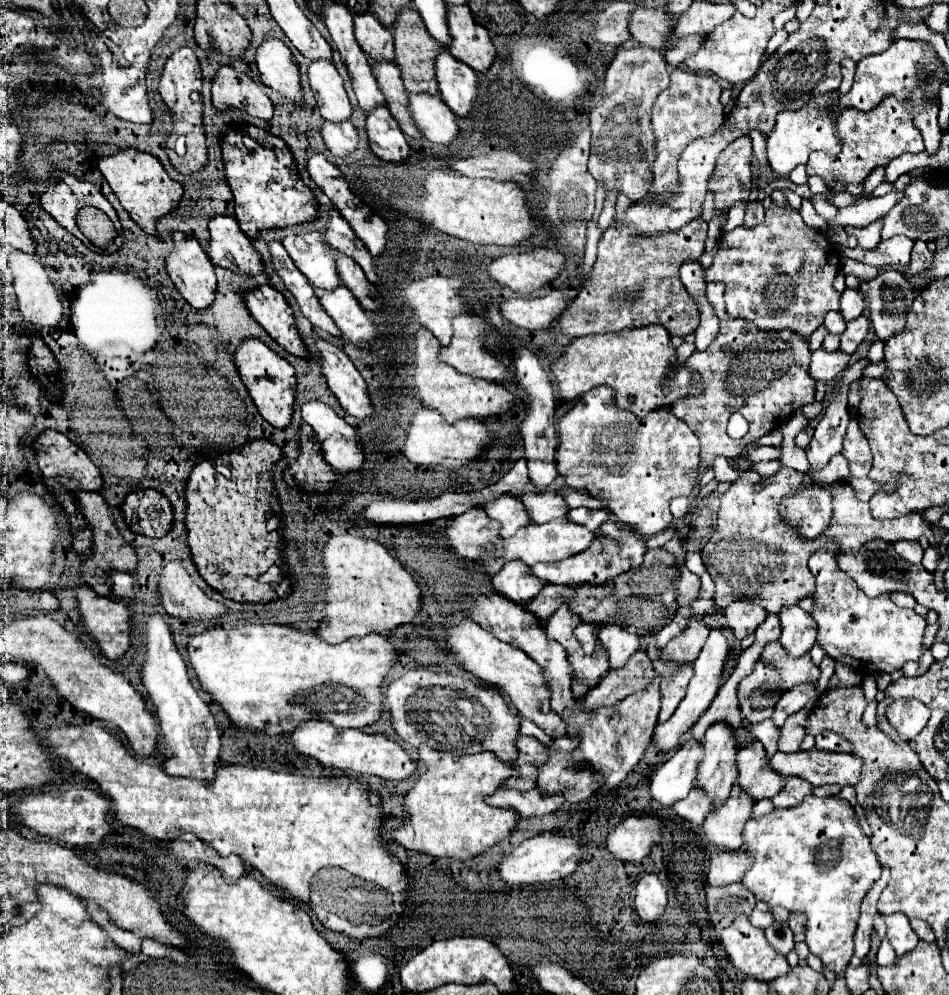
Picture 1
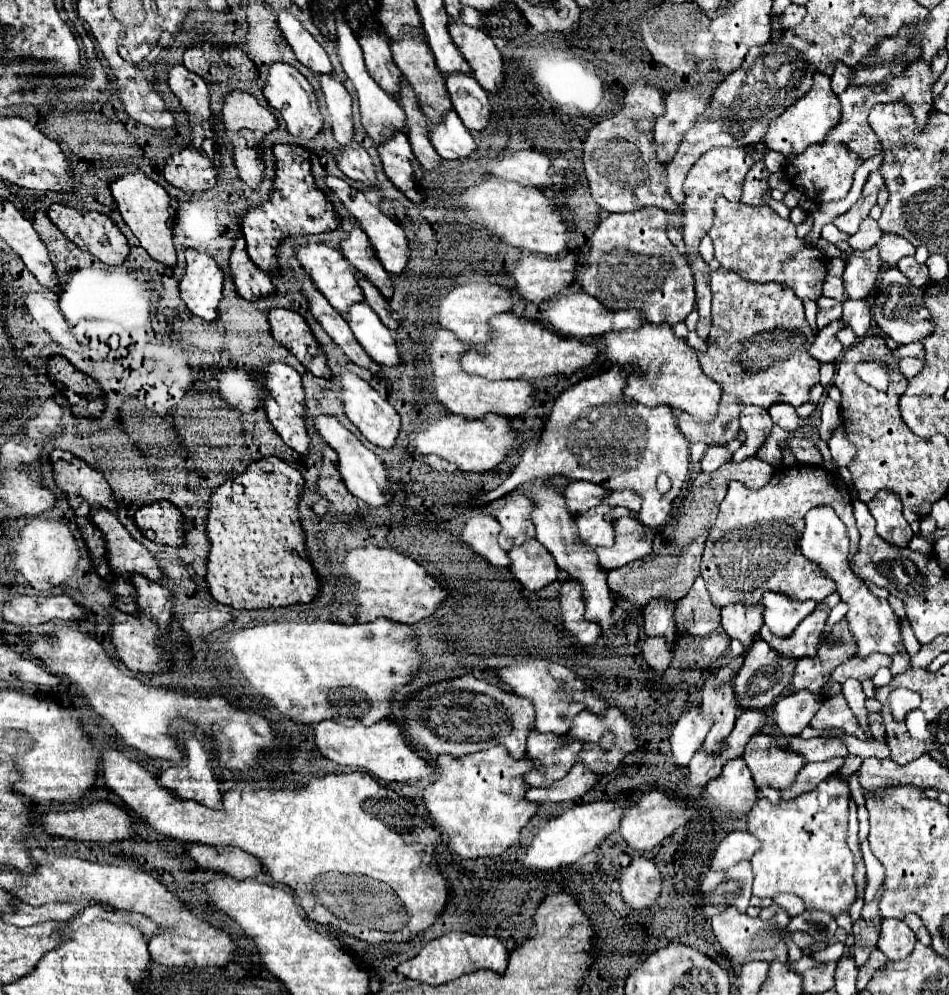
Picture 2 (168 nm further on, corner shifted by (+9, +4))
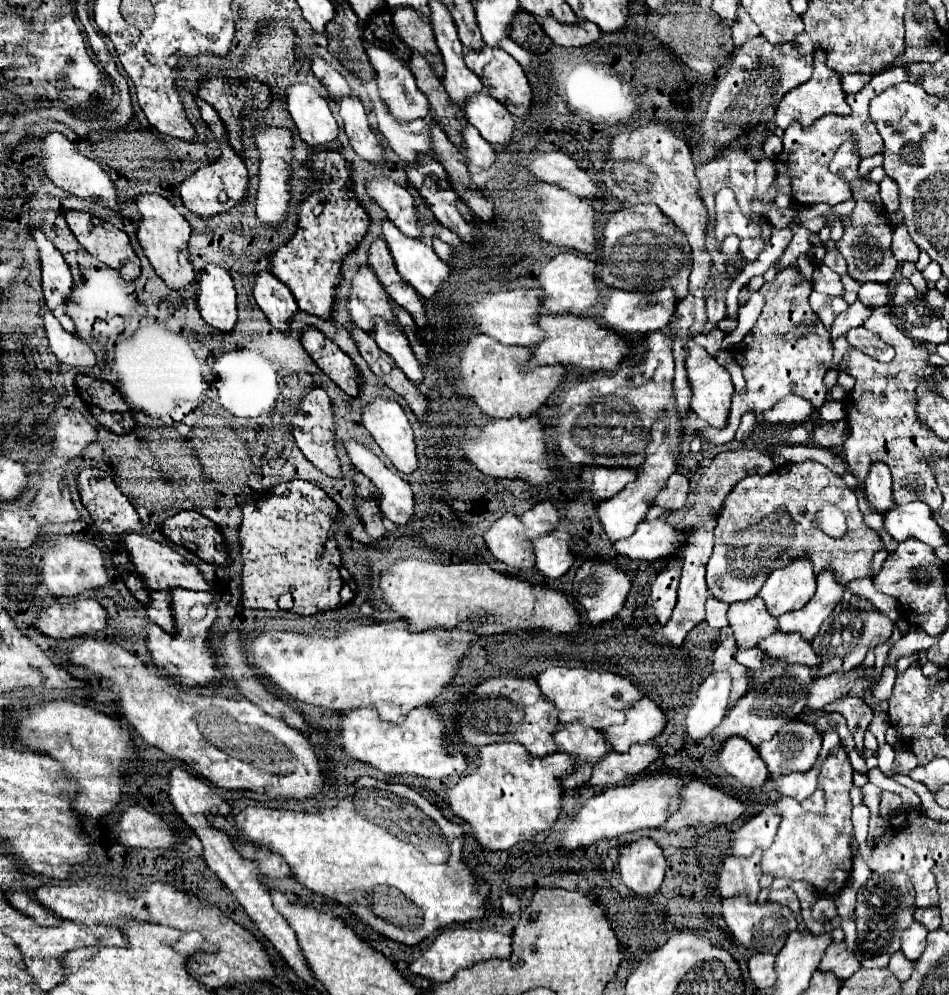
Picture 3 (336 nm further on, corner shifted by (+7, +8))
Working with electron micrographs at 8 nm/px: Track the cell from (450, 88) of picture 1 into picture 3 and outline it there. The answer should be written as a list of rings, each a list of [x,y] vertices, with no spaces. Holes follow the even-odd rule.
[[[486,92],[474,94],[466,100],[466,118],[468,122],[478,128],[484,140],[490,144],[510,144],[514,136],[514,118],[506,110],[506,106]]]

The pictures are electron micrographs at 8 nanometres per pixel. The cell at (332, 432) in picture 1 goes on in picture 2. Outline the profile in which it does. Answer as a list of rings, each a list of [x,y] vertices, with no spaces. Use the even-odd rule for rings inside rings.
[[[320,414],[312,418],[312,426],[316,428],[316,432],[326,440],[326,444],[330,444],[336,454],[338,454],[338,472],[346,484],[346,488],[358,496],[360,500],[364,500],[370,506],[384,506],[390,502],[392,494],[390,494],[390,484],[386,478],[386,470],[384,464],[378,460],[378,456],[374,452],[370,452],[350,430],[346,430],[334,416],[328,414]]]

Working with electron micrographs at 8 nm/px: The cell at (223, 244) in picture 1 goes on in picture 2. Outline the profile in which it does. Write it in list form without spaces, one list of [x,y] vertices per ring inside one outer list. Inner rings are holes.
[[[242,236],[234,238],[234,246],[230,252],[230,272],[238,294],[246,300],[266,296],[274,292],[270,274],[260,270],[246,254],[246,244]]]

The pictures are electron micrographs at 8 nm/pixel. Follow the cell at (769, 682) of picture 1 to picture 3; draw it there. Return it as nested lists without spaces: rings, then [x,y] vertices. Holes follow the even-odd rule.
[[[776,632],[774,636],[760,640],[758,648],[764,650],[768,656],[782,660],[782,662],[800,662],[812,668],[822,664],[822,660],[818,660],[818,654],[810,648],[810,642],[802,640],[798,632],[792,632],[792,634]]]

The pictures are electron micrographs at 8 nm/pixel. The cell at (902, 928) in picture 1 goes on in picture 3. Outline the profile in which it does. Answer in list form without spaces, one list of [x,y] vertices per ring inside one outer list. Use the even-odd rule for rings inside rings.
[[[914,922],[908,930],[902,932],[902,952],[908,960],[918,960],[926,948],[926,934],[928,930],[922,928],[922,924]]]

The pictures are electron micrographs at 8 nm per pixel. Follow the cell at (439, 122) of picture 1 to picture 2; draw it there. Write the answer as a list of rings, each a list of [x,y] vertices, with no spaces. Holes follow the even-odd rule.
[[[448,110],[440,122],[428,122],[430,142],[442,158],[456,160],[476,150],[470,130],[460,122],[454,110]]]

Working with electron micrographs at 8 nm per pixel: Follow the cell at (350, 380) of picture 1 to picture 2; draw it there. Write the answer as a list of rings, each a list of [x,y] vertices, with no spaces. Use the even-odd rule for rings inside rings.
[[[342,370],[340,374],[340,382],[342,382],[342,390],[340,390],[340,400],[344,404],[344,412],[348,416],[348,420],[362,432],[362,436],[366,440],[370,440],[376,446],[382,448],[390,448],[394,446],[394,440],[398,436],[400,430],[400,416],[398,412],[384,400],[380,398],[380,394],[362,378],[358,378],[356,374],[352,374],[350,370]]]

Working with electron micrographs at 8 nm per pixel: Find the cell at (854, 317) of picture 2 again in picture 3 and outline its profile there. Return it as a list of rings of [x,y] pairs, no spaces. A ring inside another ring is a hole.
[[[866,282],[858,292],[858,300],[870,308],[884,306],[890,302],[890,286],[878,282]]]

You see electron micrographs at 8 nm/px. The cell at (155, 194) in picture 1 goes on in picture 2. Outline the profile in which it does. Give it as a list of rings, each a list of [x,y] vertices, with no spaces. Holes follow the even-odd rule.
[[[142,170],[114,178],[110,182],[110,192],[116,200],[118,212],[122,214],[124,222],[134,232],[134,236],[140,240],[144,250],[154,260],[158,260],[166,266],[174,266],[176,264],[176,250],[172,244],[172,224],[170,222],[176,218],[176,210],[178,210],[176,198],[170,198],[170,194],[160,184],[150,180]]]

